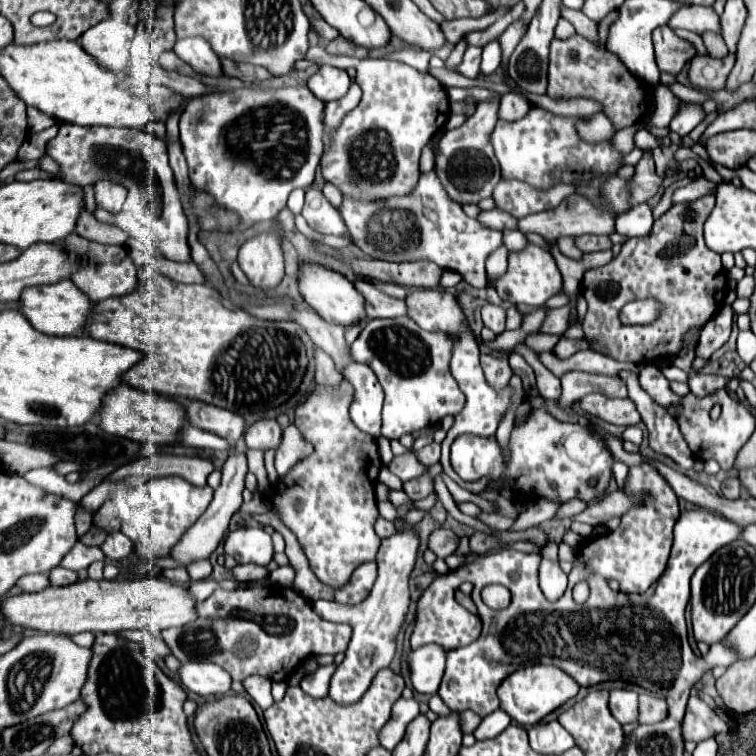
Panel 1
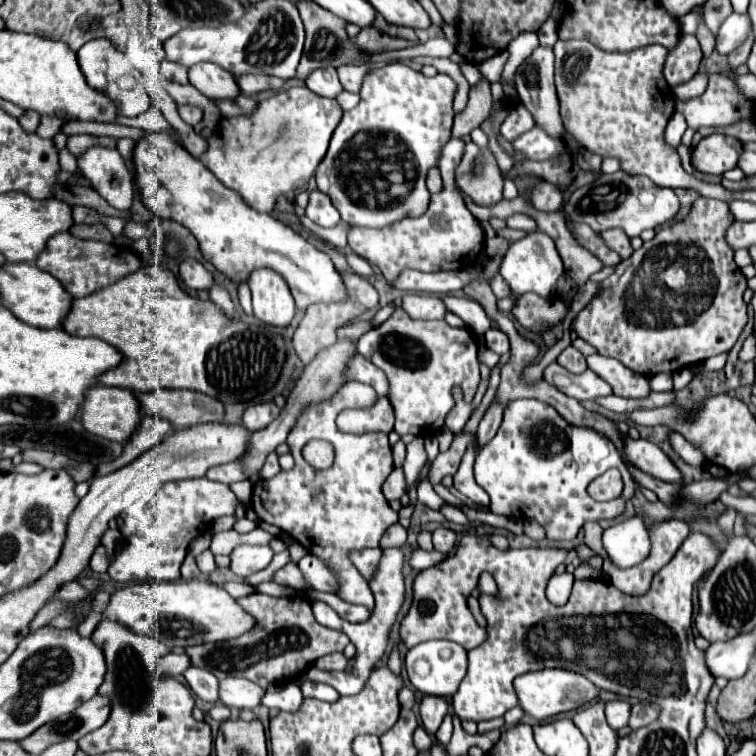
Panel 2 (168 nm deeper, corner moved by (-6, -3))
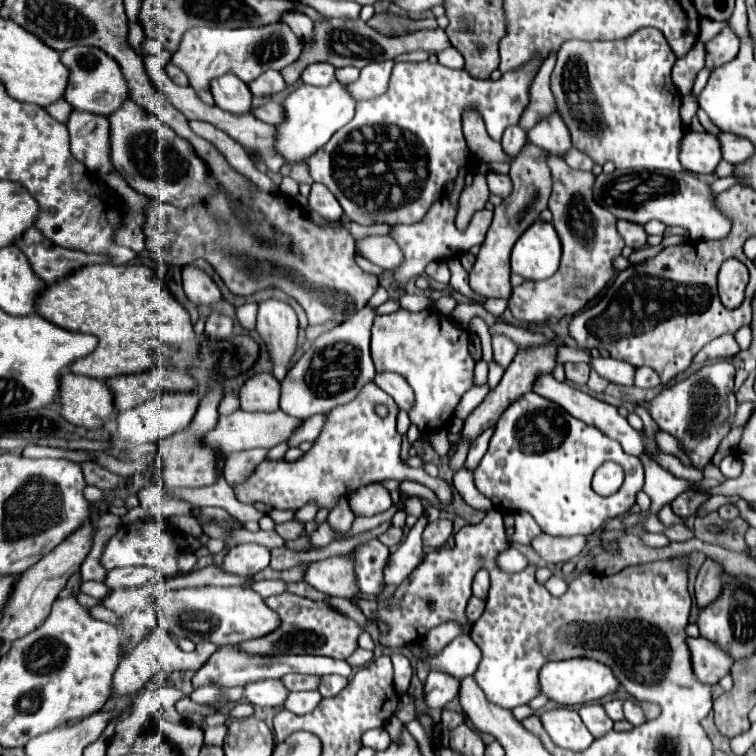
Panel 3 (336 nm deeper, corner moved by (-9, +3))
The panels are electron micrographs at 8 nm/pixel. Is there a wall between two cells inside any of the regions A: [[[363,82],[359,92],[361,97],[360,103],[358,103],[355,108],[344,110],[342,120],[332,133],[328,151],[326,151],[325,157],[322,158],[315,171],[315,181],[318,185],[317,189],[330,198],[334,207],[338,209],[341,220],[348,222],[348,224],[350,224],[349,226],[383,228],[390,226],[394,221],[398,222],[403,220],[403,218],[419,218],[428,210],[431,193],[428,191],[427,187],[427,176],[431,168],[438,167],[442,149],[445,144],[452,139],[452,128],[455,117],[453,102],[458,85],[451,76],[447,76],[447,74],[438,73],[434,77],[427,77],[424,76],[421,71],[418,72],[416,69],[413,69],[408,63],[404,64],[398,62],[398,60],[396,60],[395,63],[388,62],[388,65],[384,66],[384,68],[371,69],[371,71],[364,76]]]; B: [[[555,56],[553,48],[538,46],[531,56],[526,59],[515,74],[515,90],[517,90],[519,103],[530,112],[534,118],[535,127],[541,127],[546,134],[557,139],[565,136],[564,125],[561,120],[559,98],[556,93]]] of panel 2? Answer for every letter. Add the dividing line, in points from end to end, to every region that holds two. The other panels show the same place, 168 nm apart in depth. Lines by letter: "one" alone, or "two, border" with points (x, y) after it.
A: one
B: one

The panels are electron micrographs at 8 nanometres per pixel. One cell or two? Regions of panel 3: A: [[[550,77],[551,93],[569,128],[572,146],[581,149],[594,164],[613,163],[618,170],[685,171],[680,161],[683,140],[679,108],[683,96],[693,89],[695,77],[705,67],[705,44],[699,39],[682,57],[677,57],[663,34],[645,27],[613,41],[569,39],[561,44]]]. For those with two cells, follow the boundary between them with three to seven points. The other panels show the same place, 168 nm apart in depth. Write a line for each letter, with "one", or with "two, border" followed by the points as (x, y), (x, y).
A: two, border (677, 57), (671, 68), (671, 80), (682, 96)

